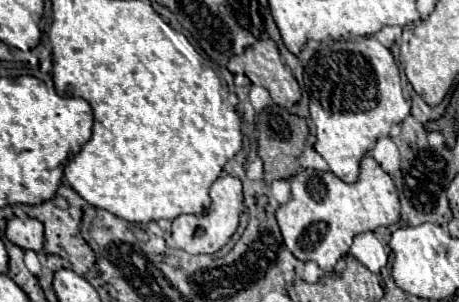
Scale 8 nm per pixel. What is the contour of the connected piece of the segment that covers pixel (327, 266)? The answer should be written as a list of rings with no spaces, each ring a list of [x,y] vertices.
[[[365,156],[360,163],[359,180],[347,184],[333,172],[301,170],[293,176],[291,200],[277,208],[277,222],[289,252],[307,262],[317,262],[325,272],[333,272],[337,260],[349,252],[349,244],[361,232],[373,232],[379,226],[397,224],[400,219],[400,201],[387,172]]]

